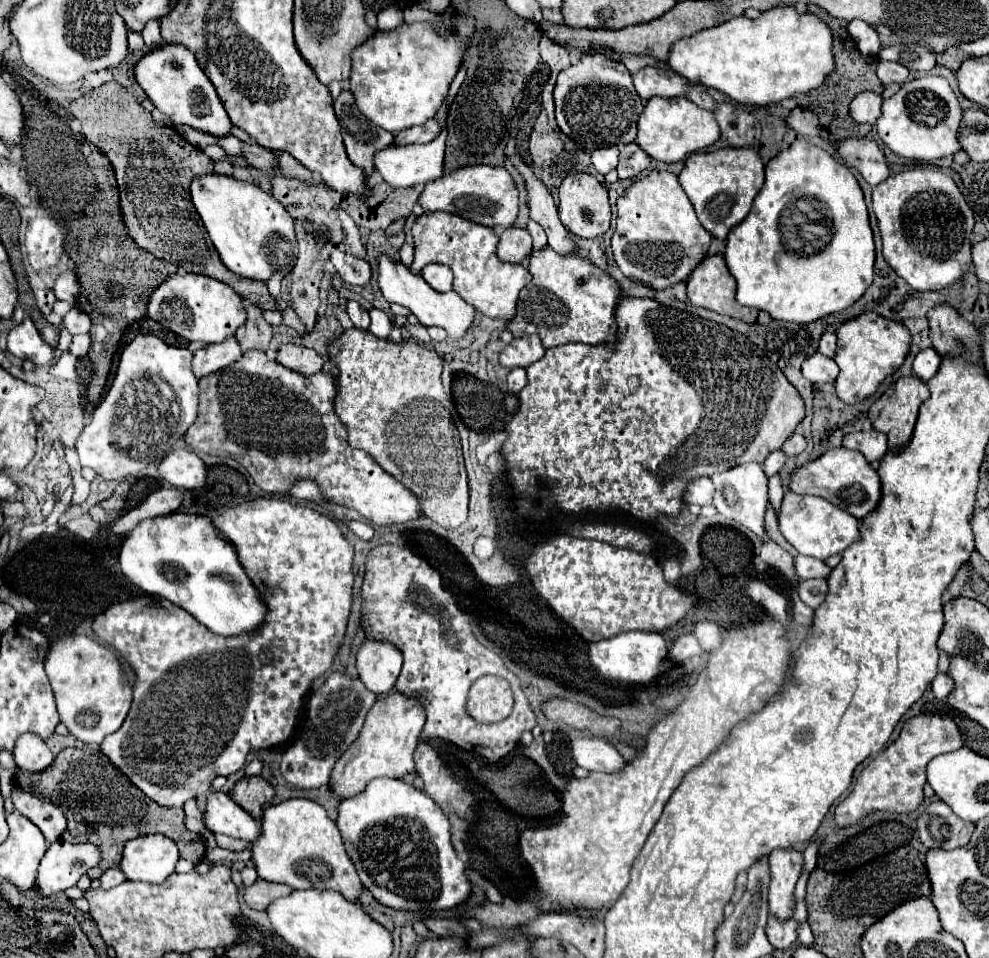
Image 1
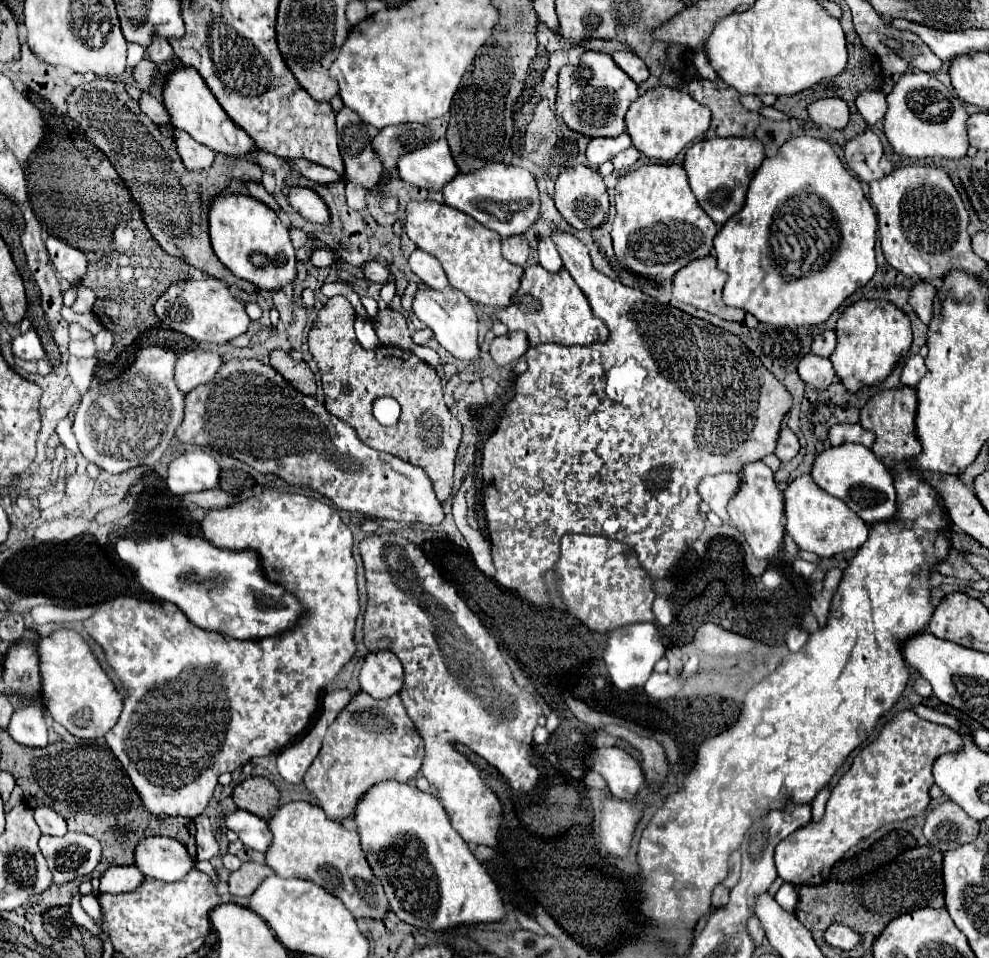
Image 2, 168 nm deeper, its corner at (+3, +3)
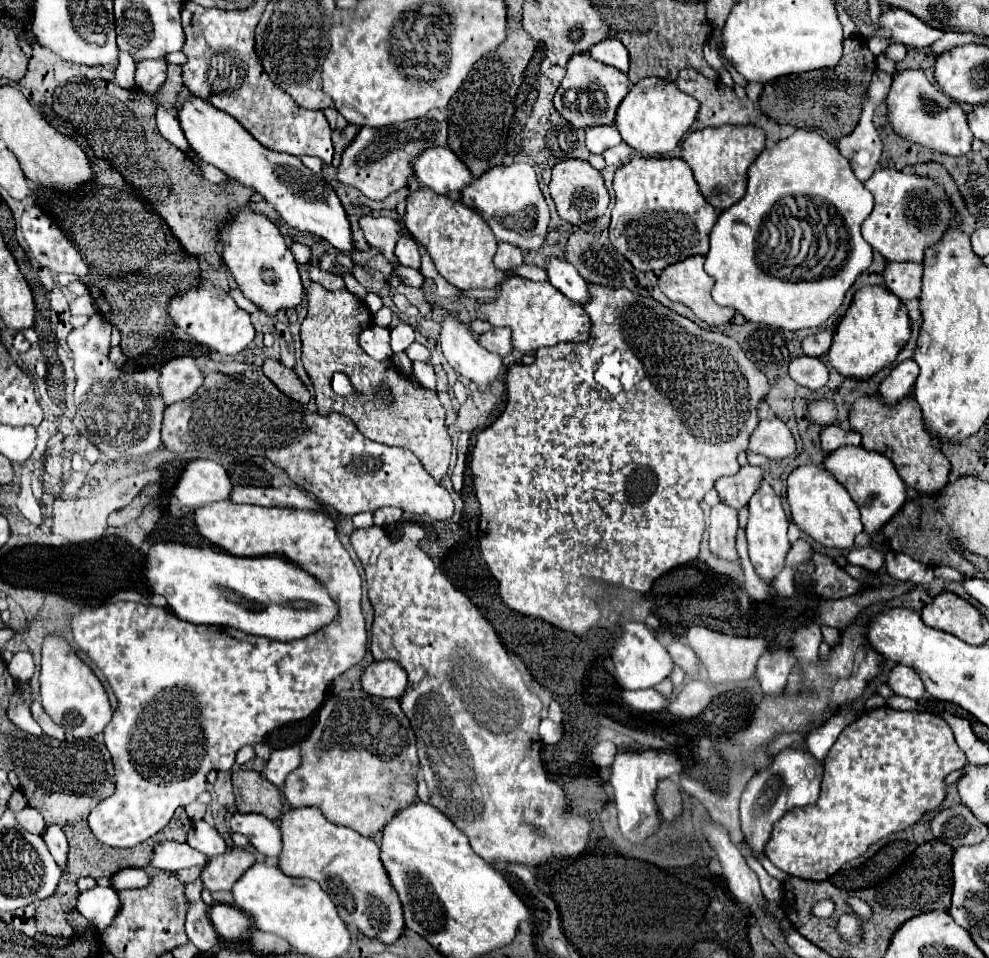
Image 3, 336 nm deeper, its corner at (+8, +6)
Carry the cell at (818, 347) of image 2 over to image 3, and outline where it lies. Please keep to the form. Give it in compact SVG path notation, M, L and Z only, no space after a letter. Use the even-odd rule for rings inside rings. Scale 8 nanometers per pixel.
M822 330L822 332L816 332L808 338L802 340L802 348L804 348L804 354L806 356L814 356L814 358L820 358L822 354L828 352L832 344L832 334L828 330Z

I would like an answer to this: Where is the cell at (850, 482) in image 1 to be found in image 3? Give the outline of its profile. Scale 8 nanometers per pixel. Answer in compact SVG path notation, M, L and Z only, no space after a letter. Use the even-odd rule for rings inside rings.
M844 446L828 454L826 468L838 478L840 484L844 484L844 488L850 492L852 500L860 508L864 532L868 532L874 538L874 546L882 546L884 542L878 540L876 532L902 508L906 500L906 484L898 476L892 460L888 460L880 452L864 450L862 446Z

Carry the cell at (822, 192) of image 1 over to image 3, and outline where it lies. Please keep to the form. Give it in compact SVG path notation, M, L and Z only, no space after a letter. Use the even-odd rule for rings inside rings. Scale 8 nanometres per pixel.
M796 130L792 136L776 142L772 148L764 148L762 154L754 160L754 164L748 168L748 190L740 202L736 202L732 208L724 210L714 224L710 232L710 252L706 254L706 272L714 276L716 284L712 288L712 298L720 306L728 306L738 310L746 320L756 322L756 324L766 324L766 326L776 326L784 330L802 330L802 328L818 328L822 326L842 304L846 290L856 282L856 278L872 264L872 248L866 244L866 240L860 234L860 224L868 218L872 212L874 198L872 194L864 188L864 184L854 176L850 160L840 154L840 150L822 138L816 132L810 130Z

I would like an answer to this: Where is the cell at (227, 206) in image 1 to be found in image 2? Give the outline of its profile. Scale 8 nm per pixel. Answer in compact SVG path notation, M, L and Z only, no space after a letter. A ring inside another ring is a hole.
M223 191L223 195L213 195L213 201L209 203L209 235L211 245L219 261L237 277L251 281L259 289L281 289L287 287L295 279L295 249L289 239L289 229L281 221L281 217L263 201L247 195L247 193L231 193Z

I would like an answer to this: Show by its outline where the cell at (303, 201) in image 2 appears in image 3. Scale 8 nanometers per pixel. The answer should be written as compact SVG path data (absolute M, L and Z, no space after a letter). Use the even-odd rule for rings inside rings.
M196 96L184 100L182 110L178 112L178 120L184 136L190 142L190 148L200 156L204 164L212 164L232 180L238 180L240 184L256 190L266 202L274 206L274 210L288 226L300 232L316 234L344 254L354 252L348 214L336 190L324 176L308 170L296 156L272 152L262 144L256 144L256 140L252 140L252 136L248 136L248 132L244 132L244 128L240 128L232 116L220 112L218 108L210 108Z

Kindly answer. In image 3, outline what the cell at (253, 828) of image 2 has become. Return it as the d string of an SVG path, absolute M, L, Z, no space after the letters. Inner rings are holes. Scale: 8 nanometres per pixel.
M236 812L230 820L230 828L232 832L244 834L250 840L250 844L264 856L272 856L272 858L280 856L280 848L282 848L280 826L268 820L266 816Z

